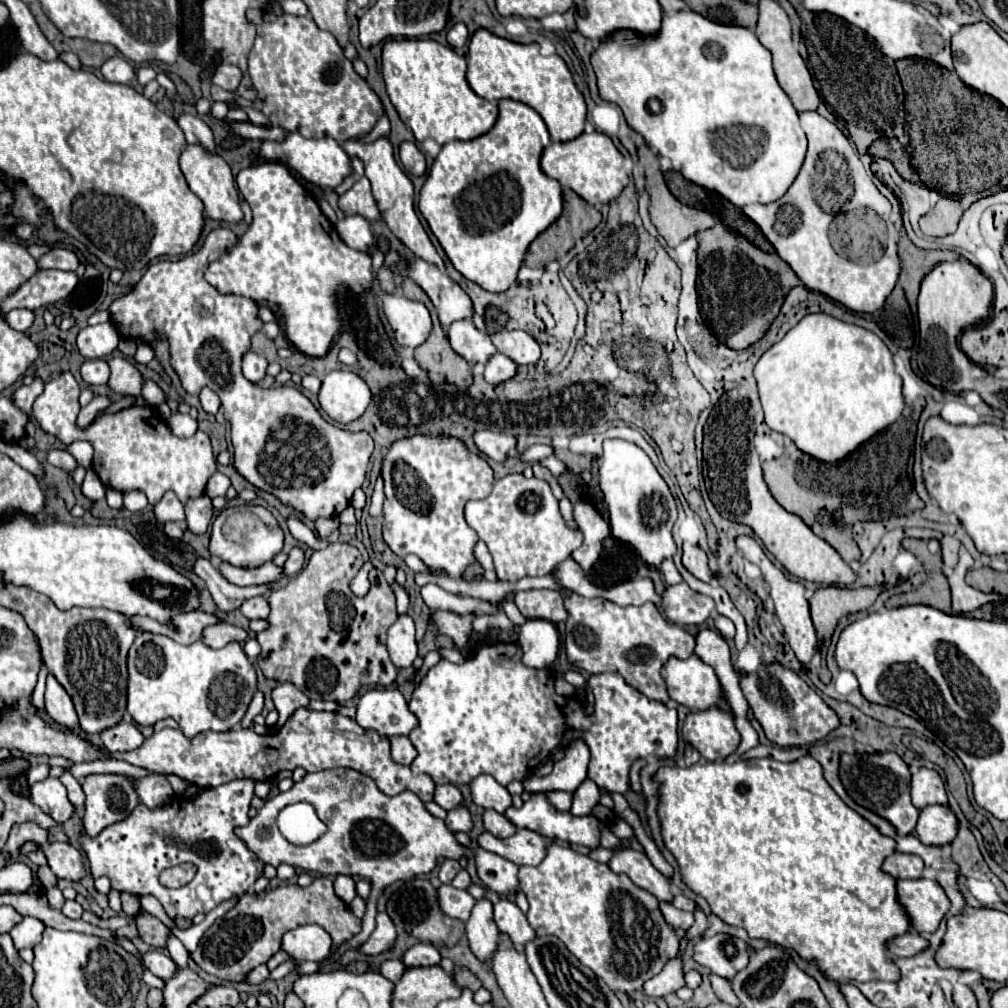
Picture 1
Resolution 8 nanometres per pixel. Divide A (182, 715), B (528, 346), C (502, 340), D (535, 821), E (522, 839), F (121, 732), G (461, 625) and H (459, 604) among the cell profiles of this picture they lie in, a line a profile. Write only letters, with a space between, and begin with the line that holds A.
A
B C
D
E
F
G
H

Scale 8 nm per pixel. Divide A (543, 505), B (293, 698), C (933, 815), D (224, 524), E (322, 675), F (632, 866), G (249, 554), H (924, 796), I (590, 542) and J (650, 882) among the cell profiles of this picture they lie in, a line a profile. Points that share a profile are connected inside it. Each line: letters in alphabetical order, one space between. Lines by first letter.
A
B
C
D G
E
F J
H
I

